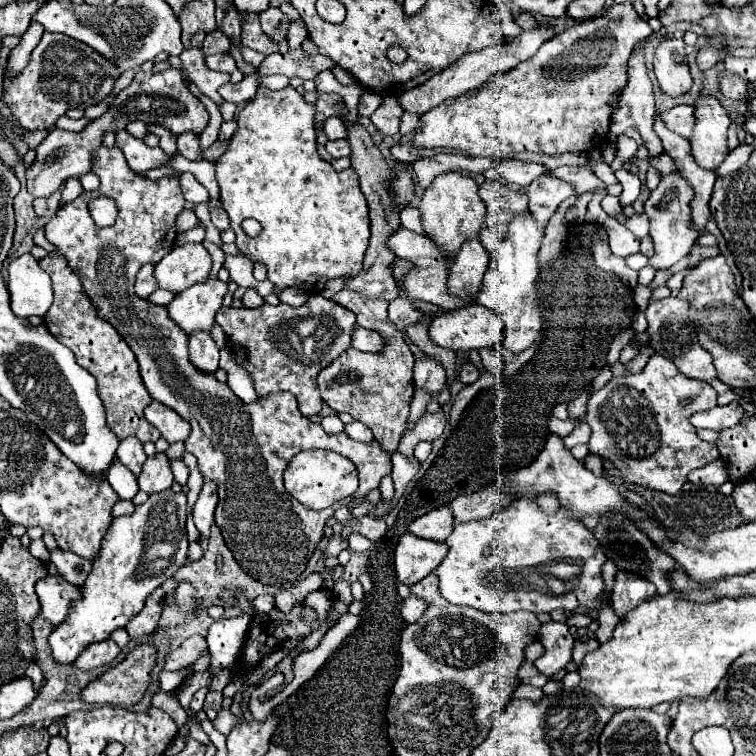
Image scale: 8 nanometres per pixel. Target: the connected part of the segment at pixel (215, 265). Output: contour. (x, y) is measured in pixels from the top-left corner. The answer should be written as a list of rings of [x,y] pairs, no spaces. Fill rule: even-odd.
[[[204,240],[202,244],[207,249],[212,258],[212,270],[209,274],[209,278],[215,279],[217,278],[219,269],[223,267],[226,256],[222,249],[214,243]]]

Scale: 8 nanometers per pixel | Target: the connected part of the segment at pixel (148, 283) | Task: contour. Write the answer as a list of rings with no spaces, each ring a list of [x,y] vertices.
[[[143,265],[143,269],[137,273],[137,279],[135,279],[137,297],[147,299],[155,289],[157,289],[157,283],[153,277],[153,265]]]

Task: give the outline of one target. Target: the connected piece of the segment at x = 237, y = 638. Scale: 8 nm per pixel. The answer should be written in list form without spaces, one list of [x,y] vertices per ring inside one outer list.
[[[239,615],[233,619],[219,619],[211,625],[207,633],[207,645],[211,651],[211,673],[215,675],[223,667],[237,661],[243,641],[247,637],[247,629],[251,623],[251,615]]]

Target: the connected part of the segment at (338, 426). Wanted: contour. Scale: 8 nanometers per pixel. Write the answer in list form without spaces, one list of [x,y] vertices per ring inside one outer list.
[[[329,415],[321,419],[321,427],[331,435],[331,433],[339,433],[344,431],[344,423],[337,415]]]

